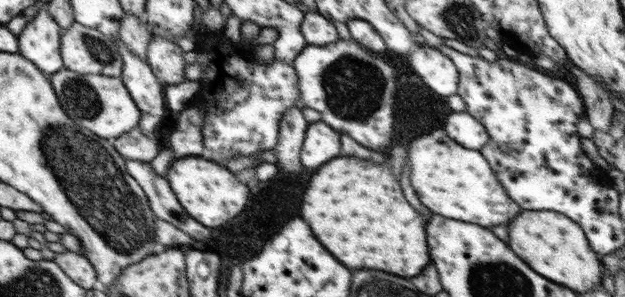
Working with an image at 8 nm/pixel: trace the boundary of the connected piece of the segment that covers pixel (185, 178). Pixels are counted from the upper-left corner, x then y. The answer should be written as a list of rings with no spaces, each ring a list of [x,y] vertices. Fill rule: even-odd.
[[[182,157],[174,161],[166,177],[182,207],[206,227],[222,226],[228,219],[242,213],[248,203],[250,188],[247,184],[243,184],[237,175],[232,175],[227,167],[200,157]]]

